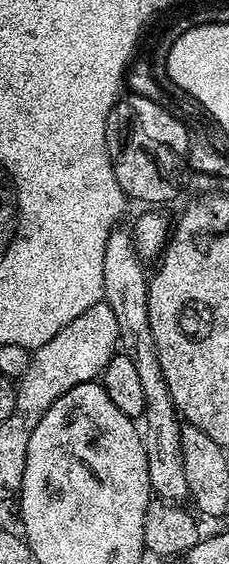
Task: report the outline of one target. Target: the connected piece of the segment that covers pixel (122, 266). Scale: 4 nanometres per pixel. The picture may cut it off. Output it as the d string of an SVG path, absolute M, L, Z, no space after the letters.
M116 227L108 235L108 247L104 247L104 291L102 292L102 301L108 307L112 307L112 315L116 315L116 327L118 328L118 343L121 352L125 356L132 359L132 364L136 366L138 377L144 391L144 403L146 404L146 411L144 414L144 422L146 421L146 429L144 425L144 440L146 442L146 458L148 459L148 479L150 480L150 488L155 494L163 501L172 501L175 503L182 503L189 498L190 492L188 491L188 479L184 479L184 451L180 451L180 431L183 427L183 422L180 420L180 414L178 408L174 405L172 395L168 391L168 383L164 379L162 374L162 368L160 367L160 359L158 358L158 352L156 351L156 343L152 339L152 323L148 323L148 269L145 269L144 259L139 256L134 246L134 239L129 228L122 229L123 227Z

